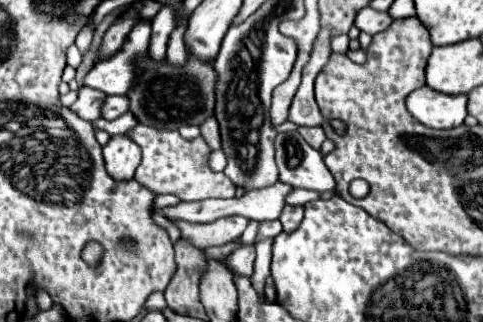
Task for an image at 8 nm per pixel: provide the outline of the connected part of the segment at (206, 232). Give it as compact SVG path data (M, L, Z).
M231 215L231 217L223 217L217 219L213 223L185 223L179 221L177 227L181 229L181 237L189 239L193 245L205 249L205 247L213 247L213 245L225 245L233 239L237 239L245 227L249 225L247 217L239 217L239 215Z

